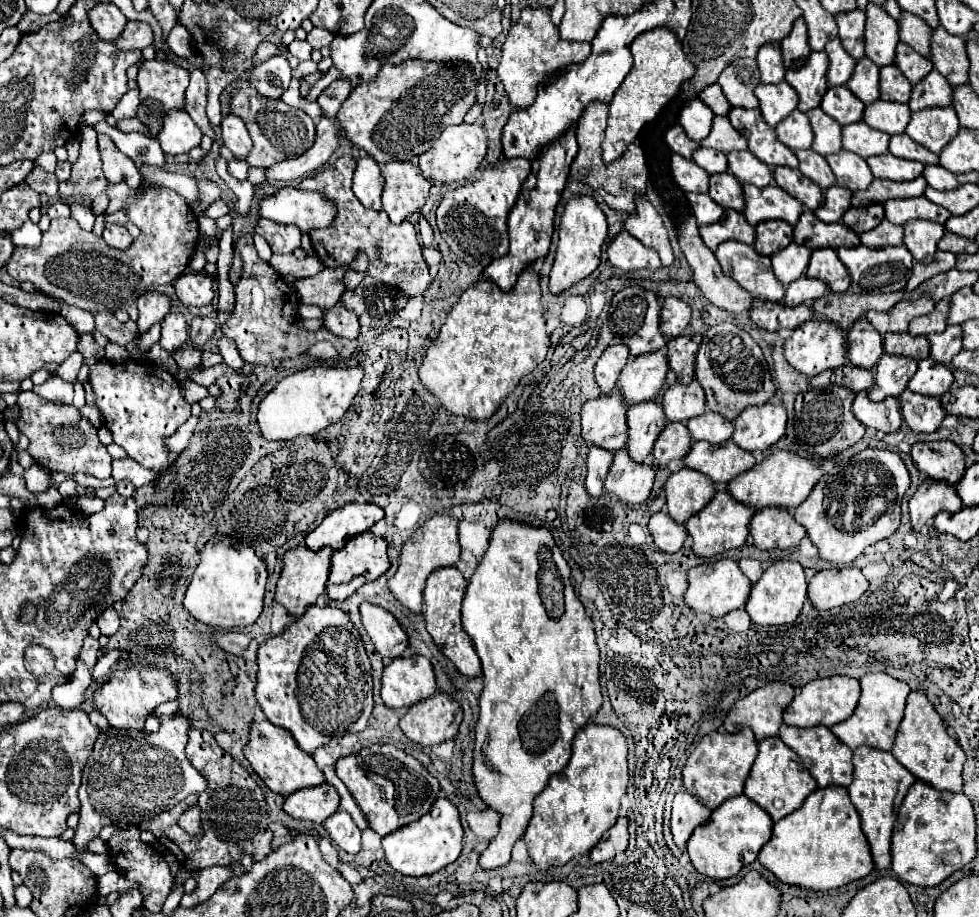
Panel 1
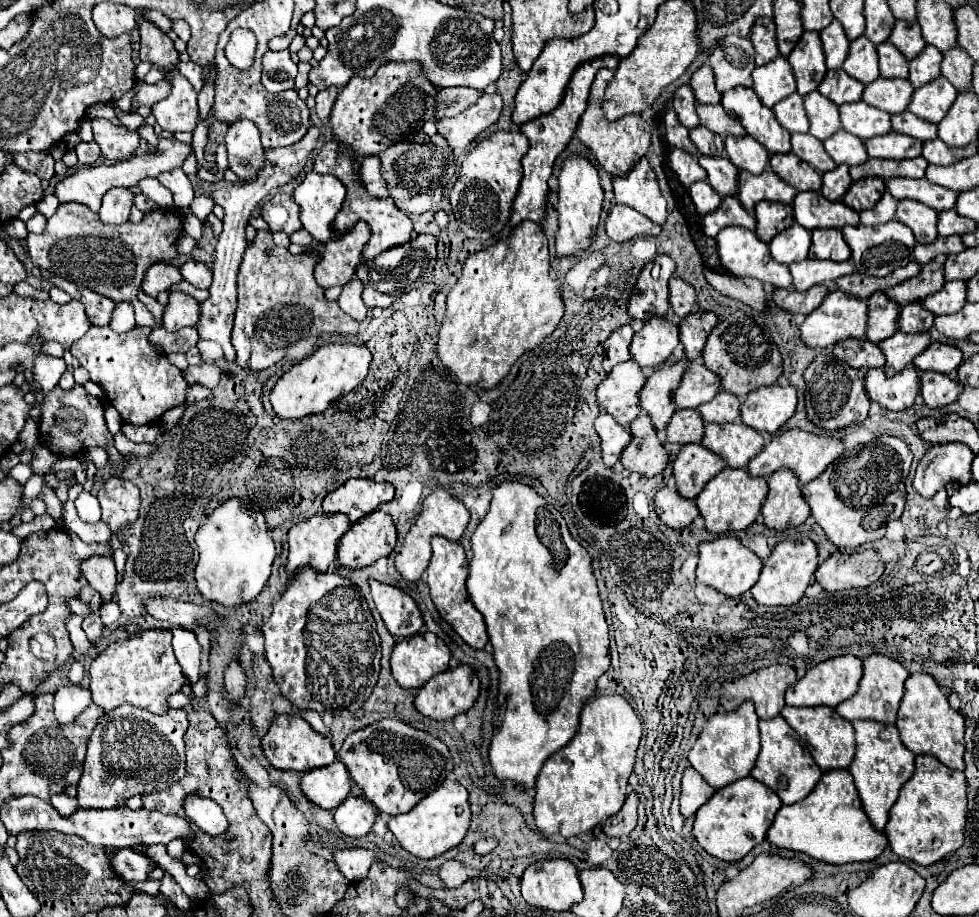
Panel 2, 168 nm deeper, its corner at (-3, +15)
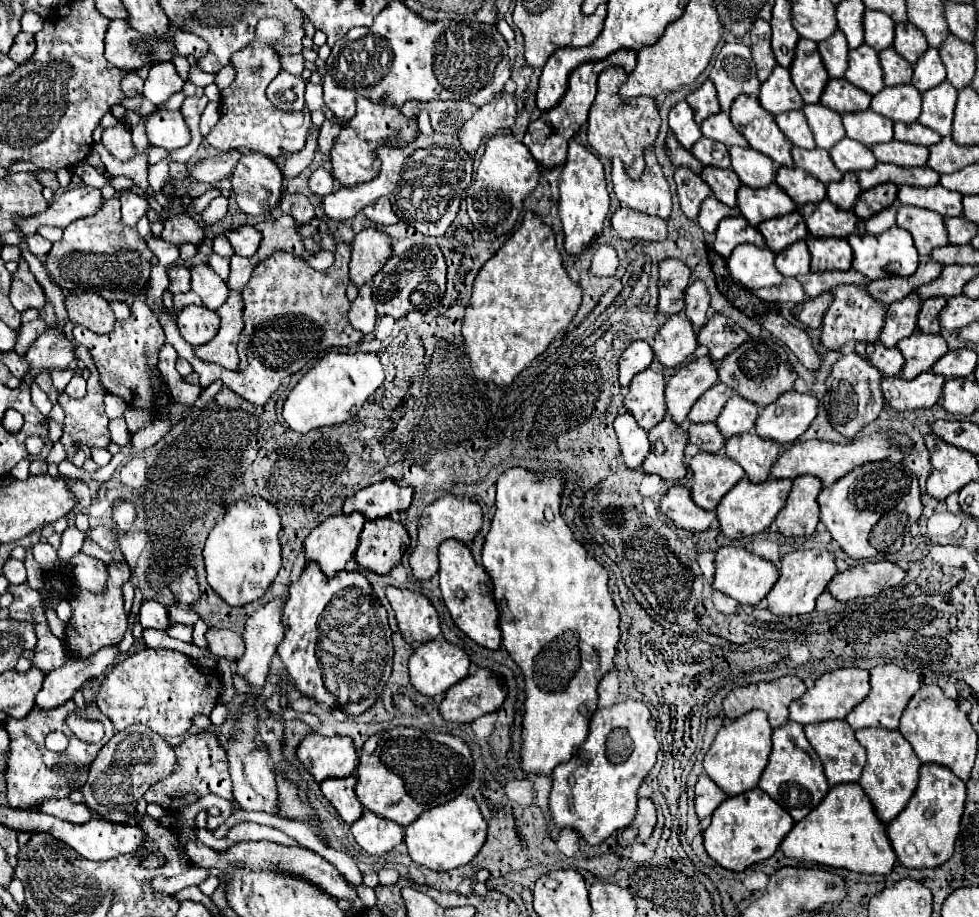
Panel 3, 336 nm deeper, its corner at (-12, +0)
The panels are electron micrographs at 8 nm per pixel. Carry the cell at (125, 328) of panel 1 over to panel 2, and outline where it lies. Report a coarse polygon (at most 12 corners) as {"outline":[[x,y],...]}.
{"outline":[[80,290],[90,324],[108,326],[114,306],[112,300]]}

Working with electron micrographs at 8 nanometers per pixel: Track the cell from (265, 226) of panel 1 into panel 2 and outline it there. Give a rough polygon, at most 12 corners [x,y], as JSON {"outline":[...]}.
{"outline":[[274,194],[262,206],[272,232],[302,228],[300,206],[290,194]]}

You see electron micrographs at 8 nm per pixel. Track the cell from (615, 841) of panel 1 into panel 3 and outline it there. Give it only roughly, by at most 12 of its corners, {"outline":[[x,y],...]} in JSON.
{"outline":[[639,799],[639,811],[631,823],[635,841],[651,837],[655,807],[651,799]]}

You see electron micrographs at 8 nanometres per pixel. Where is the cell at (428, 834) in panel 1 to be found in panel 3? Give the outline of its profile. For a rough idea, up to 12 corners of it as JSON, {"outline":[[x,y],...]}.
{"outline":[[465,795],[405,829],[415,863],[451,871],[477,855],[487,823]]}

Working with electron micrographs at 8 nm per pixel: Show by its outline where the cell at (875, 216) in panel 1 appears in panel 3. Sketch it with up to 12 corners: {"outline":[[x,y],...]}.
{"outline":[[893,183],[863,191],[853,207],[859,219],[869,219],[897,199]]}

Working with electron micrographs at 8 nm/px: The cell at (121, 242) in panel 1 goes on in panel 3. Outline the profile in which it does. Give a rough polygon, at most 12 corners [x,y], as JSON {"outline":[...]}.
{"outline":[[137,193],[121,195],[121,225],[135,227],[149,203]]}

